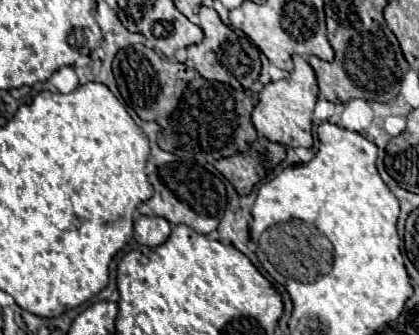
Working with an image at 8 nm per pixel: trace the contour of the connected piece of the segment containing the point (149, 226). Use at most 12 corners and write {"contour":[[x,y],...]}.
{"contour":[[141,215],[133,223],[135,241],[157,247],[167,241],[171,225],[163,217]]}

